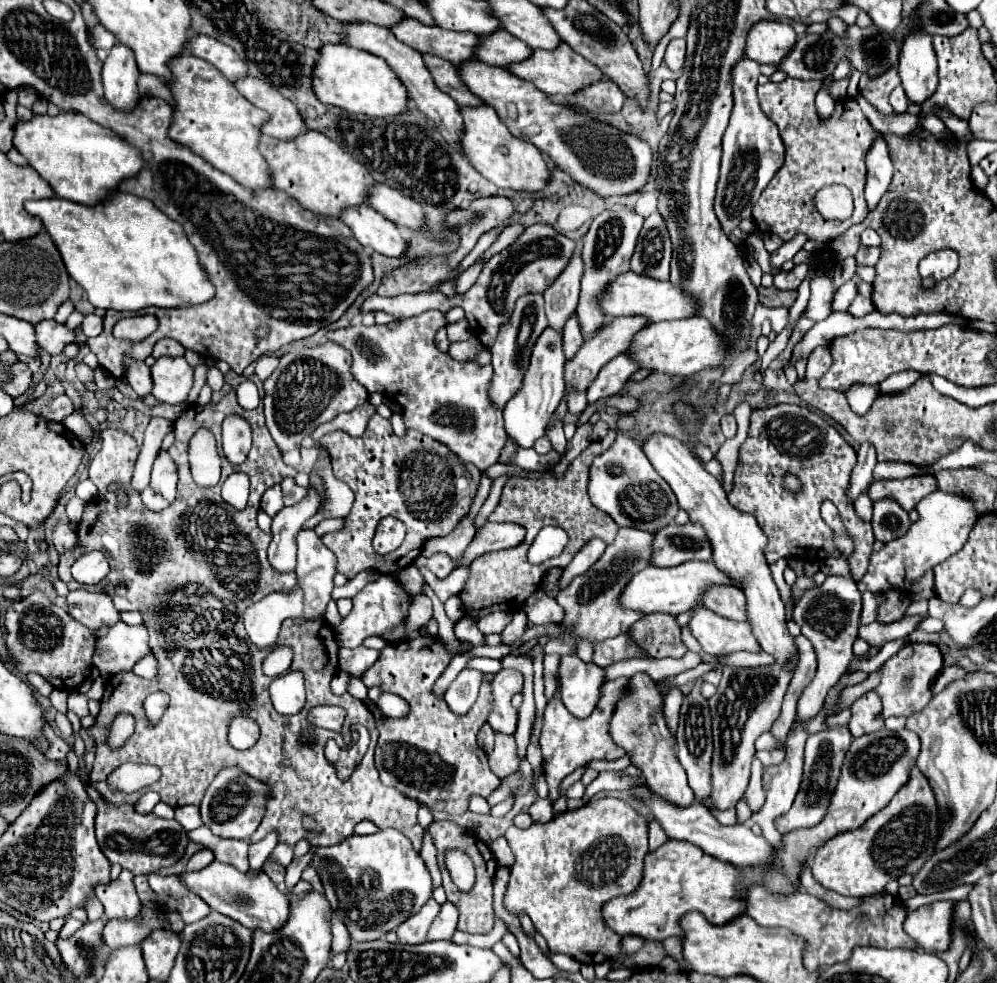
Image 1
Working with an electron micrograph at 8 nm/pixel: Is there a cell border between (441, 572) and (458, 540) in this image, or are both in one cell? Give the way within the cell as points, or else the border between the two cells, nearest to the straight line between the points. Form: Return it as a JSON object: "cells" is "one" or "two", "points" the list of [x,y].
{"cells":"two","points":[[427,557],[433,556],[437,553],[444,553],[450,556],[454,564],[456,565]]}

